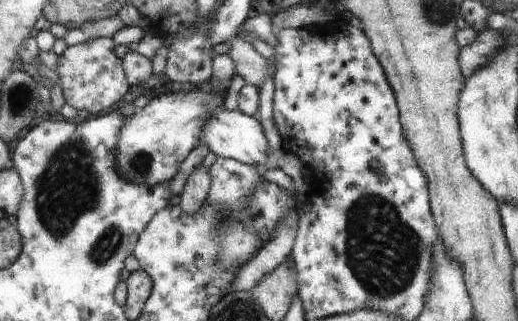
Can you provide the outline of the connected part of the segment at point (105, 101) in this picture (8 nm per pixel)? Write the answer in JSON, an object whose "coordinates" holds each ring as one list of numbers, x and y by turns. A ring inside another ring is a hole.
{"coordinates":[[93,38,88,42,67,47,57,56,57,68,52,76,62,87,65,103,75,109,85,109,89,113,103,113,117,105,128,93,128,84,122,58,115,52,113,38]]}

